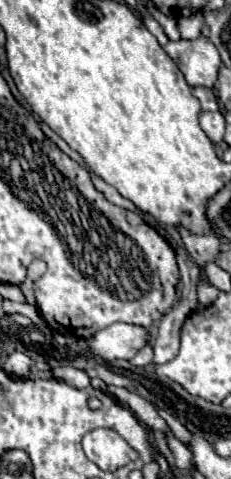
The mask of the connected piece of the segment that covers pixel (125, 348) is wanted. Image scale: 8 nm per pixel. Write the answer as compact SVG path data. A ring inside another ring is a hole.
M119 322L119 324L111 324L109 328L97 332L93 338L89 338L89 344L93 352L105 360L115 360L115 358L129 360L135 356L135 352L147 346L149 340L151 336L145 326Z

